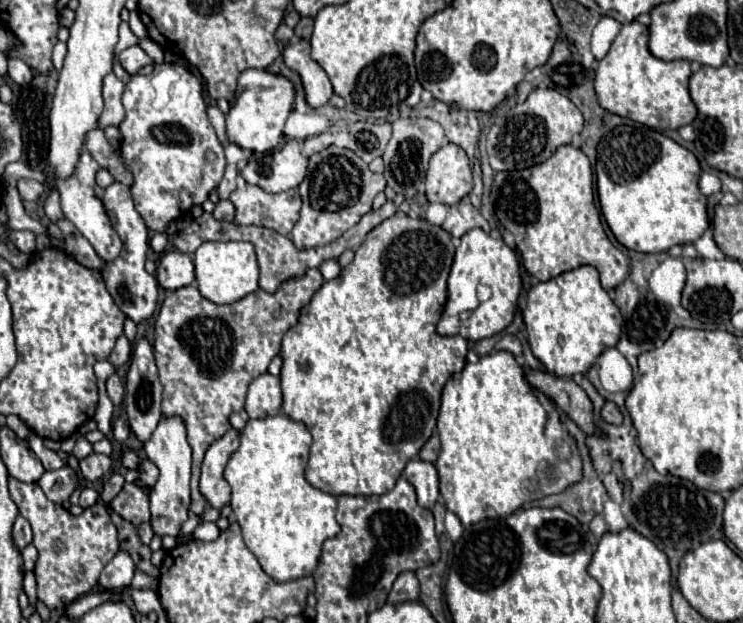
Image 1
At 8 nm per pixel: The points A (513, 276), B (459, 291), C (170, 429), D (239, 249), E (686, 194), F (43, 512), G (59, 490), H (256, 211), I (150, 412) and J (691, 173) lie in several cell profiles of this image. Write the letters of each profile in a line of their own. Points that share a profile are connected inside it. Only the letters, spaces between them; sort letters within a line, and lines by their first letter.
A B
C
D
E J
F
G
H
I

